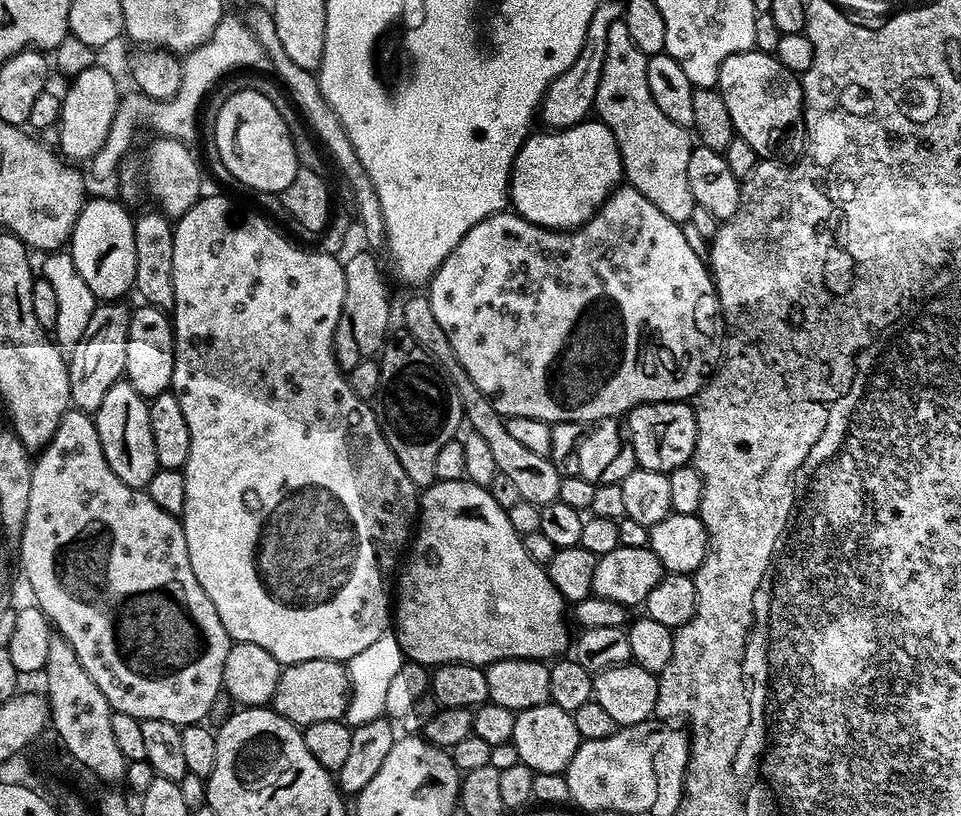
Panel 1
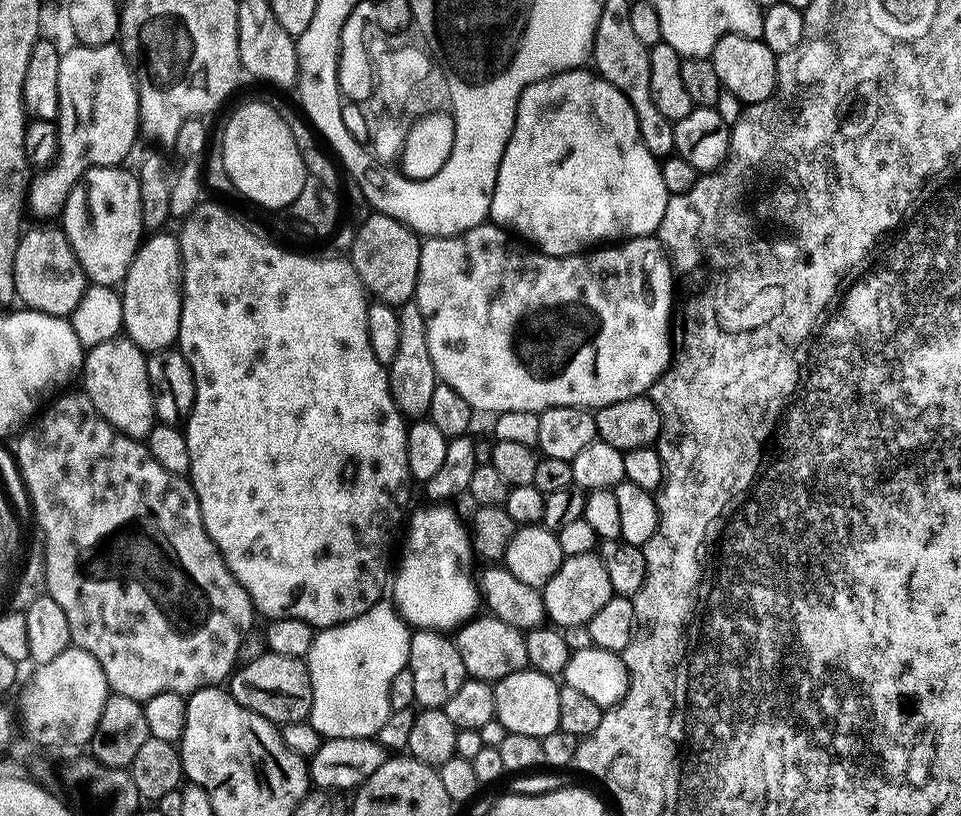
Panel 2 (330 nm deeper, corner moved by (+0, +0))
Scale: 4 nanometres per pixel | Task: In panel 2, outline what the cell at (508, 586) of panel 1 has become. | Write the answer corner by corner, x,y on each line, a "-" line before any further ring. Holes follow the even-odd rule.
428,507
432,508
412,516
408,549
401,554
400,569
397,572
395,569
390,580
390,600
413,629
452,630
465,623
477,611
476,603
479,605
482,599
477,583
468,578
467,572
460,565
460,555
464,548
466,552
466,544
460,541
456,516
448,509
451,507

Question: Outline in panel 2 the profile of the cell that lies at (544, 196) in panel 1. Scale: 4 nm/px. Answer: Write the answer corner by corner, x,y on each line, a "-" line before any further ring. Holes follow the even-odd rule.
587,67
572,68
569,72
559,72
550,78
542,78
522,90
514,130
506,142
506,150
502,154
502,162
498,166
498,178
492,195
490,216
497,225
503,226
509,233
515,234
521,241
527,242
531,247
548,256
575,256
593,246
603,245
605,242
620,242
625,238
652,236
660,227
669,195
670,193
666,190
666,182
662,182
660,160
652,156
650,150
646,150
646,142
642,142
634,106
630,106
627,98
614,86
610,86
610,82
603,80
595,71
589,70

